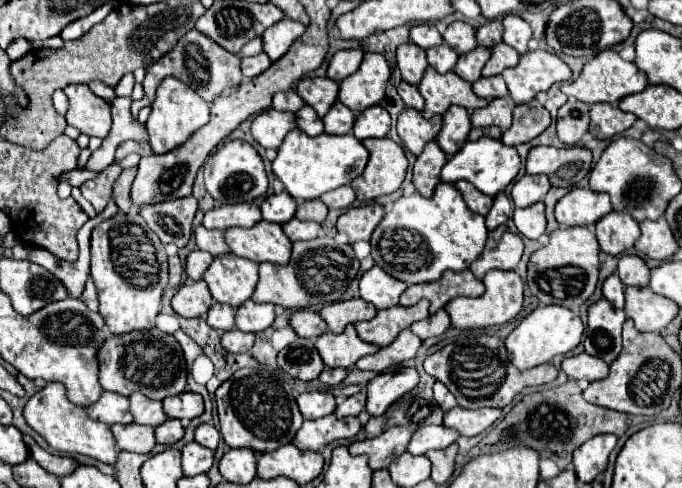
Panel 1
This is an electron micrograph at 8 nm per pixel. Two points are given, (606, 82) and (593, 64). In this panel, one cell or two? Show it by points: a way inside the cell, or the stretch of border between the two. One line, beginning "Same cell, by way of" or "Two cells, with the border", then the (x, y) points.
Same cell, by way of (602, 77)

